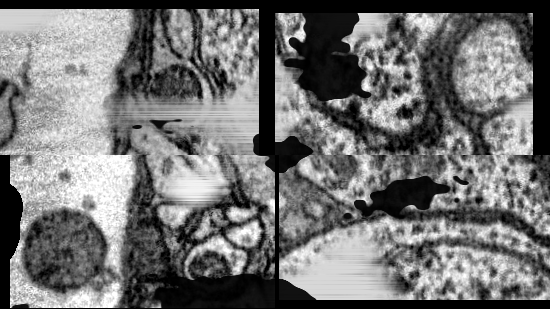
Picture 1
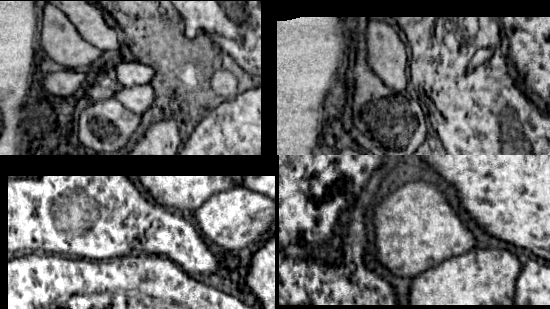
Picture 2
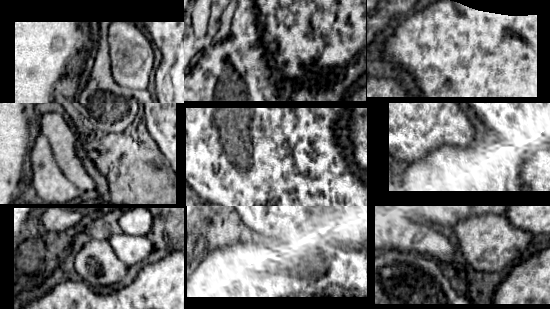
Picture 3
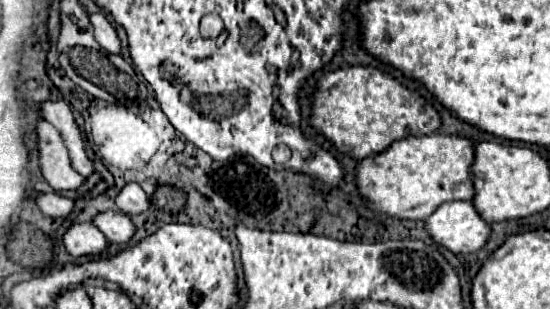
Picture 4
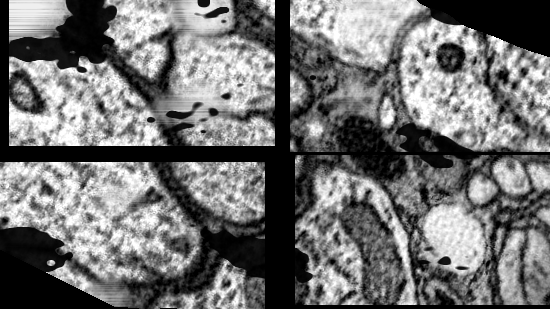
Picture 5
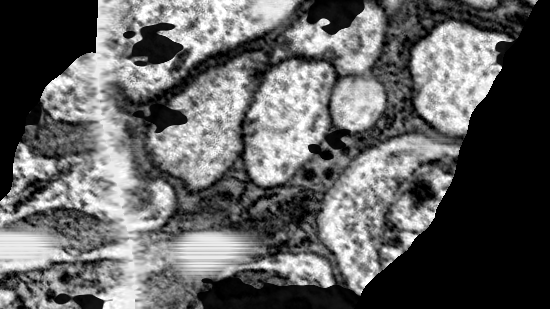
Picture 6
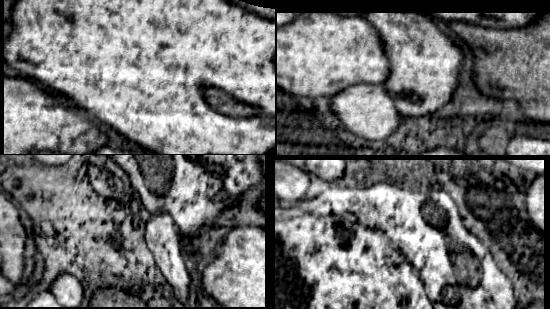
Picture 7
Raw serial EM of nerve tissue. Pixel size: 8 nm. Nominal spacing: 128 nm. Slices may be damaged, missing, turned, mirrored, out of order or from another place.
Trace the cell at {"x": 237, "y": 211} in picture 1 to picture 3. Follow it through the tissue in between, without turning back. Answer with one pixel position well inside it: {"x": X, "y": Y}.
{"x": 137, "y": 222}

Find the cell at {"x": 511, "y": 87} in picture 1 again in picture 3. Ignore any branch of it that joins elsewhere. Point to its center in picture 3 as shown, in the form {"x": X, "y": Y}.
{"x": 412, "y": 114}

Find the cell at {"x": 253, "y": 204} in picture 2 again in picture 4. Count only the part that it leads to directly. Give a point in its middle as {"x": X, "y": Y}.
{"x": 456, "y": 226}

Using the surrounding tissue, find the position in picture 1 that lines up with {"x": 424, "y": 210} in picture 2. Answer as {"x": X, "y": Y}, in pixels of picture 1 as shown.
{"x": 477, "y": 56}

